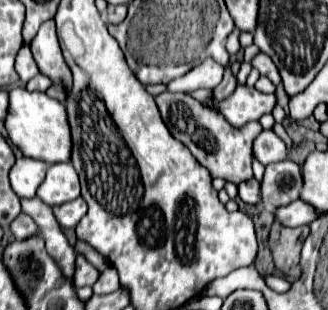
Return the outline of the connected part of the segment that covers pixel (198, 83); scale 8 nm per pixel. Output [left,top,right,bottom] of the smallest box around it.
[166,59,224,93]

